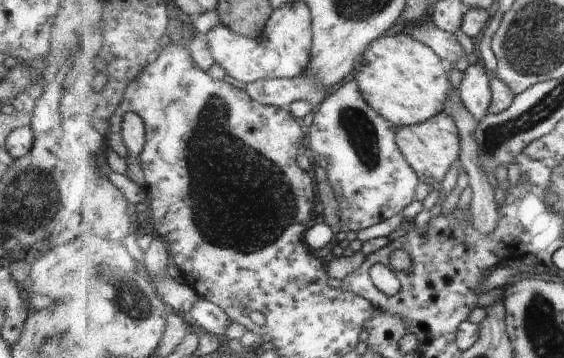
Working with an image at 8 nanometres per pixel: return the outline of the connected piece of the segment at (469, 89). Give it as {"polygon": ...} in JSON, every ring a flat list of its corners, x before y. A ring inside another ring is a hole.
{"polygon":[[480,62,468,66,457,90,463,105,479,122,489,114,489,108,491,108,492,93,488,75,489,72]]}

